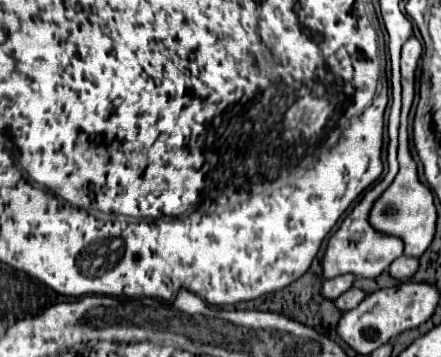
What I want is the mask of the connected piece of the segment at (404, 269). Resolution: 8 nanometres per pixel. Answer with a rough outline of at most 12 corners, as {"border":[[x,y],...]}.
{"border":[[401,255],[389,265],[393,279],[407,281],[417,273],[419,259]]}

